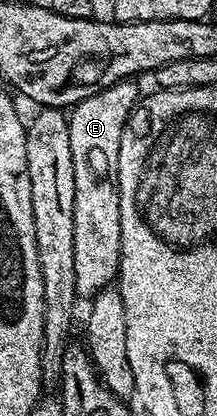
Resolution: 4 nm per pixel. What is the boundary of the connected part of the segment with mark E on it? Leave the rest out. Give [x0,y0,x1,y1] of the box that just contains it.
[68,80,142,300]

